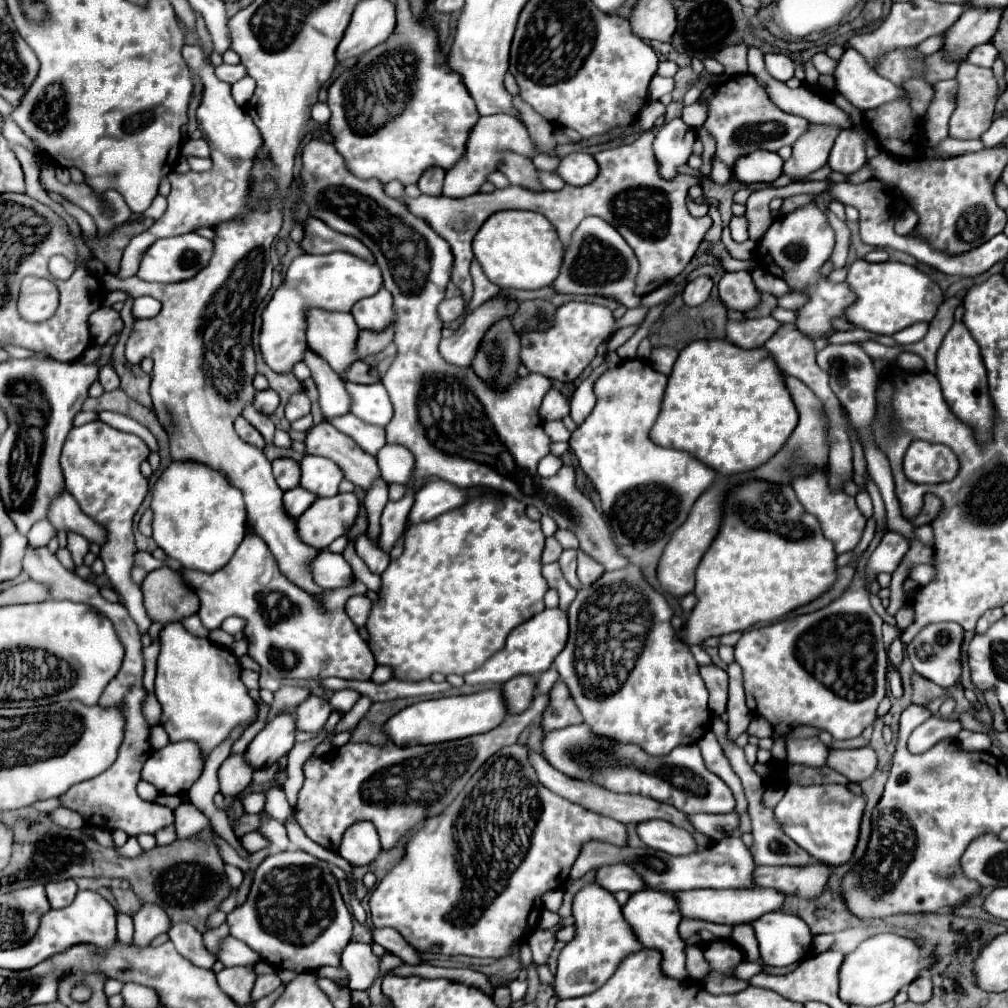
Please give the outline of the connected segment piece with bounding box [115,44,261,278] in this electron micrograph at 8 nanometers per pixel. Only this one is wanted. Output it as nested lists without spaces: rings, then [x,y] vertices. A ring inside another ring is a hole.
[[[185,46],[183,58],[189,64],[189,68],[201,78],[203,82],[203,98],[197,108],[197,122],[201,120],[201,132],[211,148],[211,160],[213,168],[209,172],[201,174],[169,174],[171,182],[171,194],[167,196],[169,206],[165,214],[155,220],[155,224],[137,234],[129,246],[123,252],[121,266],[117,270],[117,278],[129,278],[137,274],[139,258],[155,240],[167,238],[167,236],[179,236],[193,232],[199,226],[213,228],[221,220],[233,220],[235,216],[241,216],[243,210],[249,204],[249,190],[251,190],[251,168],[253,160],[261,148],[261,134],[255,128],[253,120],[235,104],[231,96],[231,86],[221,82],[215,76],[215,66],[207,60],[207,54],[201,46]]]

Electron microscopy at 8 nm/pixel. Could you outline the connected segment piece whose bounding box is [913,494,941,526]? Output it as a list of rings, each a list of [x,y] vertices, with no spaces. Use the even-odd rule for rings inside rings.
[[[933,494],[925,496],[925,506],[923,506],[923,512],[921,512],[921,514],[913,520],[913,524],[915,524],[915,526],[925,526],[925,524],[931,524],[931,522],[937,518],[939,510],[941,510],[941,500],[939,500],[937,496],[933,496]]]

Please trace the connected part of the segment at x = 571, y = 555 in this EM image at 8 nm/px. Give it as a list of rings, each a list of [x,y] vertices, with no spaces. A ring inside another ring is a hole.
[[[563,550],[561,558],[559,558],[559,566],[561,566],[561,572],[563,572],[565,580],[569,584],[573,584],[575,590],[579,590],[581,584],[579,584],[577,574],[575,574],[575,568],[577,568],[577,550]]]

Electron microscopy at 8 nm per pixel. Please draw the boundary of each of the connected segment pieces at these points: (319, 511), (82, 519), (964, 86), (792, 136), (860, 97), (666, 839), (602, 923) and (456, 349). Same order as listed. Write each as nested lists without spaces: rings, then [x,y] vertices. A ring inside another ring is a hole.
[[[355,494],[317,498],[311,508],[297,518],[297,530],[305,544],[325,550],[335,538],[349,532],[357,514],[359,498]]]
[[[61,492],[57,498],[51,500],[49,504],[49,518],[47,518],[59,532],[77,532],[85,536],[89,542],[103,544],[105,542],[105,530],[95,524],[89,516],[85,516],[73,500],[69,492]]]
[[[963,62],[959,66],[957,80],[959,80],[959,94],[957,94],[957,108],[955,108],[955,112],[953,112],[951,120],[949,120],[949,136],[957,138],[957,140],[979,138],[991,126],[993,106],[995,106],[995,102],[997,102],[997,98],[1001,94],[1001,88],[997,86],[995,76],[993,76],[993,72],[989,68],[973,66],[969,62]]]
[[[737,74],[733,78],[727,78],[713,90],[711,96],[707,96],[705,100],[701,98],[699,102],[707,106],[707,120],[703,128],[717,142],[715,156],[729,170],[735,168],[737,158],[747,156],[757,148],[777,152],[781,146],[793,146],[793,142],[805,132],[805,128],[809,128],[809,122],[805,122],[805,118],[779,110],[751,74]]]
[[[853,48],[845,50],[839,58],[833,78],[837,92],[861,110],[877,108],[905,96],[903,88],[897,88],[893,82],[881,78],[861,54],[853,52]]]
[[[647,820],[637,824],[639,838],[649,846],[671,856],[685,856],[697,850],[697,842],[685,828],[667,824],[665,820]]]
[[[595,882],[587,884],[575,896],[573,916],[575,916],[577,934],[559,954],[559,966],[555,974],[557,998],[575,998],[595,992],[611,978],[611,974],[621,964],[621,960],[645,948],[631,930],[631,926],[625,922],[621,914],[621,906],[617,904],[615,896],[611,892],[605,892],[603,888],[597,888]]]
[[[509,298],[507,308],[503,300],[487,300],[477,310],[469,314],[469,318],[461,324],[459,330],[455,330],[453,336],[443,338],[439,344],[439,354],[447,364],[467,368],[469,360],[473,358],[473,352],[477,350],[477,344],[481,342],[481,334],[485,334],[485,328],[493,324],[495,320],[503,318],[505,314],[515,314],[517,302]]]

